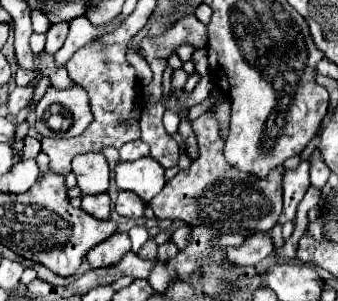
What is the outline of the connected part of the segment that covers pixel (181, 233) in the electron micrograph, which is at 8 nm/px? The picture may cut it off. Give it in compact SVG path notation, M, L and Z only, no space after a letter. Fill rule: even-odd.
M180 227L172 233L170 241L178 247L178 249L184 249L188 245L188 237L190 237L190 227Z

